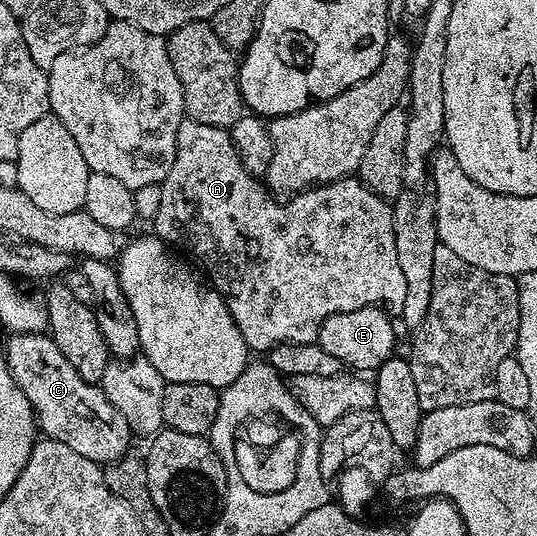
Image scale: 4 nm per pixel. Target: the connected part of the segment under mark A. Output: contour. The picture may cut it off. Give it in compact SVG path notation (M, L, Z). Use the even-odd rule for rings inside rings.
M186 117L183 118L178 130L178 148L176 157L172 161L172 169L168 169L168 177L161 186L160 209L152 218L153 234L167 245L179 243L184 250L191 251L202 262L209 286L226 300L226 308L232 313L232 321L236 321L236 329L240 329L240 337L244 337L247 348L251 352L266 353L271 347L280 343L315 342L320 325L336 313L348 313L365 307L378 307L387 313L400 313L404 309L404 273L400 270L400 260L396 258L394 208L387 200L372 193L372 189L365 187L361 179L347 177L331 183L319 183L316 187L307 187L297 195L289 196L285 201L279 201L255 176L248 174L242 167L227 128L204 125L200 121Z

